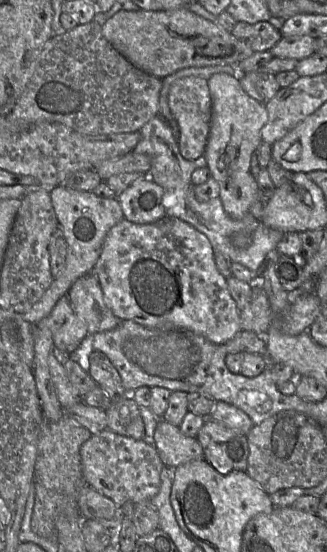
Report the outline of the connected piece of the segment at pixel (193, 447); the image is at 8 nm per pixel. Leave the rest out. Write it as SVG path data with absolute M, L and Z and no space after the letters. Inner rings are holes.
M159 419L155 429L154 446L163 463L172 469L204 459L204 451L198 440L184 435L179 427L164 419Z

